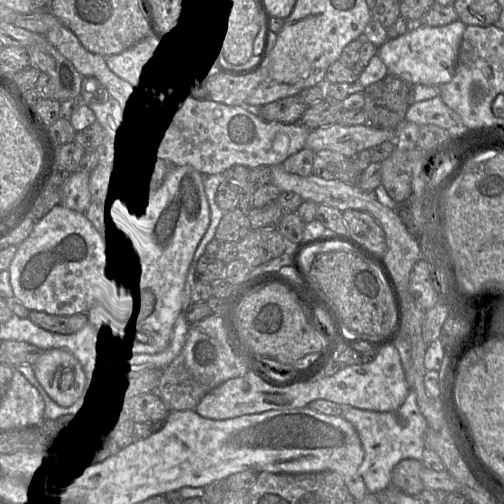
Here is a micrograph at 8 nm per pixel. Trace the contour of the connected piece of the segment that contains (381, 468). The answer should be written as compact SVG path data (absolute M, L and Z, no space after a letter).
M410 389L404 403L397 409L398 413L407 419L407 425L401 426L396 421L396 411L376 412L357 409L350 406L342 407L342 417L349 421L357 431L363 450L364 458L358 468L368 493L378 494L391 485L392 470L403 459L422 461L424 437L428 423L420 412L415 389Z

